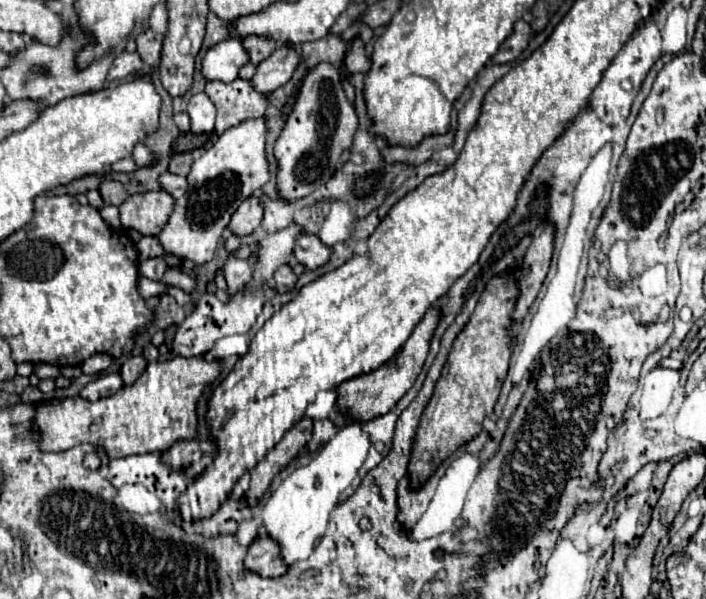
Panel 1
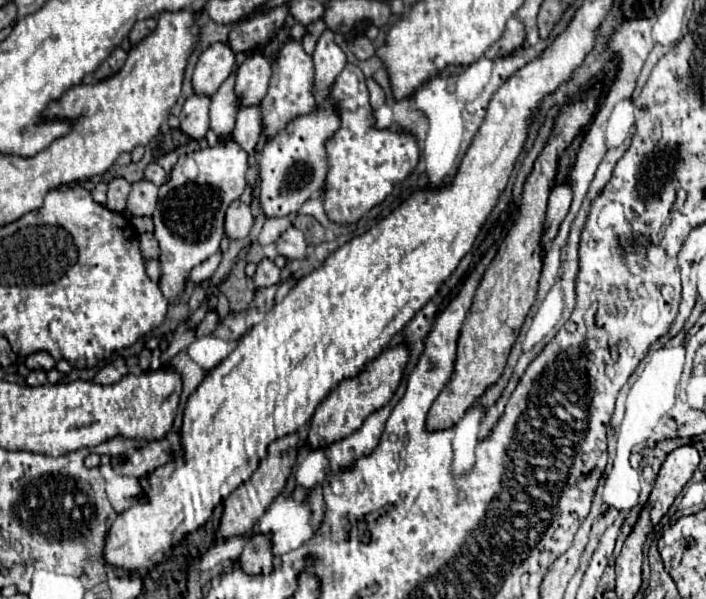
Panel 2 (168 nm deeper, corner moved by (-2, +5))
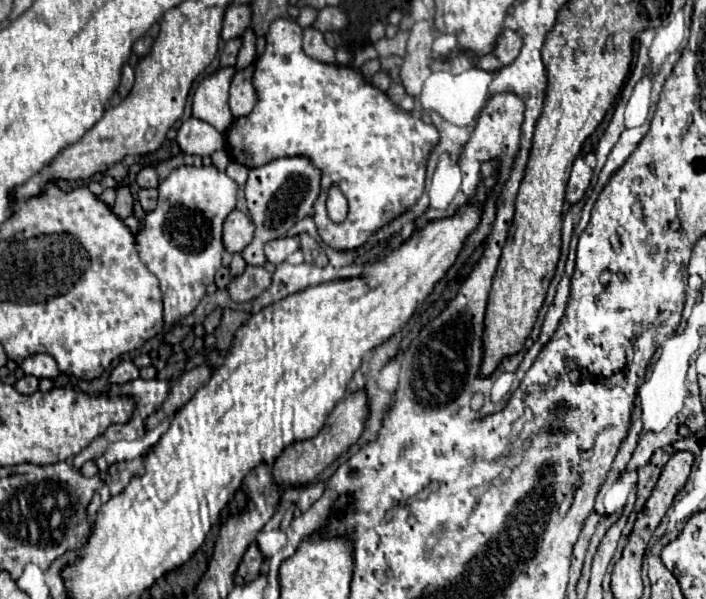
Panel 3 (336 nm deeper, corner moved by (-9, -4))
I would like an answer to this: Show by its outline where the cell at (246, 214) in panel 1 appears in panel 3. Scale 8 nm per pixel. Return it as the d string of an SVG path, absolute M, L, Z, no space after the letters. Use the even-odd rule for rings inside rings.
M234 210L224 222L224 248L228 252L242 252L252 240L254 240L252 220L244 212Z

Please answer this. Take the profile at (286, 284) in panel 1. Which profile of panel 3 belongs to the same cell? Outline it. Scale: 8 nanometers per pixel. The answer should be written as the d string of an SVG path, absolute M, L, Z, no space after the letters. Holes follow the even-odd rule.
M246 266L244 274L234 278L234 282L228 286L228 292L234 302L246 302L256 296L260 296L268 286L272 284L272 274L264 268L256 266Z

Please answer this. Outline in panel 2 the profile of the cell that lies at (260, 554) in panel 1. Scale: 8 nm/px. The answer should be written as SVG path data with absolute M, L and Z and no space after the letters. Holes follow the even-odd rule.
M251 535L239 555L239 565L245 573L257 575L257 573L271 573L273 569L273 553L271 543L265 535Z

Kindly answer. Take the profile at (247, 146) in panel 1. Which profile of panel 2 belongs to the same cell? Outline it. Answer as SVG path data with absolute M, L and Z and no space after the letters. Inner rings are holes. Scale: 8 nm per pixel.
M229 139L225 145L219 143L215 147L181 155L167 181L159 187L159 201L153 213L155 239L161 249L161 277L157 285L169 305L181 299L191 269L219 251L225 211L229 203L239 199L247 187L245 171L247 153L233 139Z

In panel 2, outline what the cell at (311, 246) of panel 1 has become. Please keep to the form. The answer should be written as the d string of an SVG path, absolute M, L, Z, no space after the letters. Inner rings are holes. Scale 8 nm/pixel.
M289 227L273 245L279 251L279 255L283 255L289 261L303 259L305 251L307 251L307 241L305 241L303 233L295 227Z

